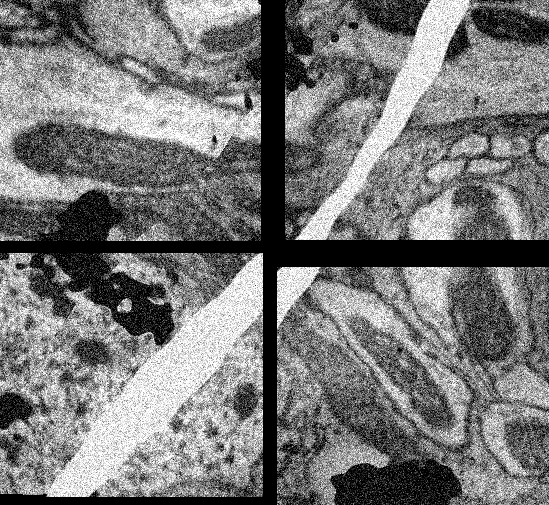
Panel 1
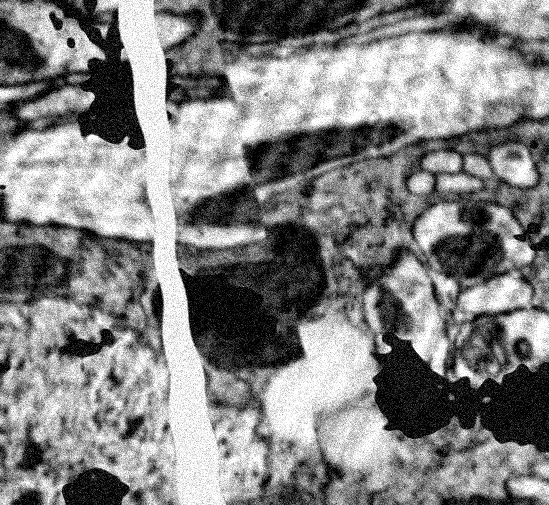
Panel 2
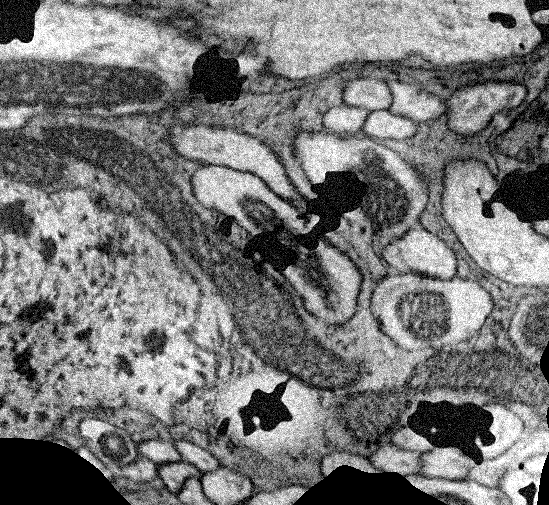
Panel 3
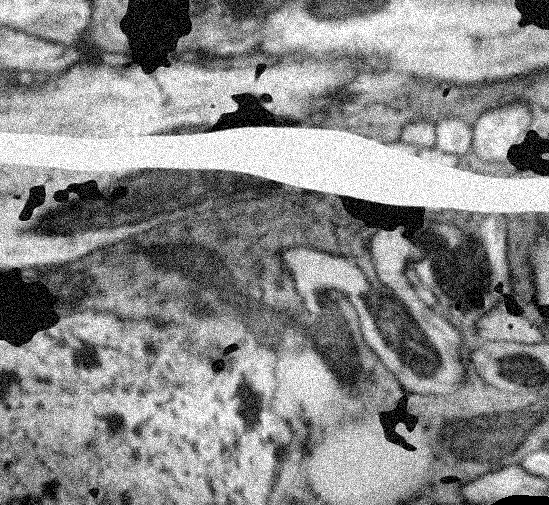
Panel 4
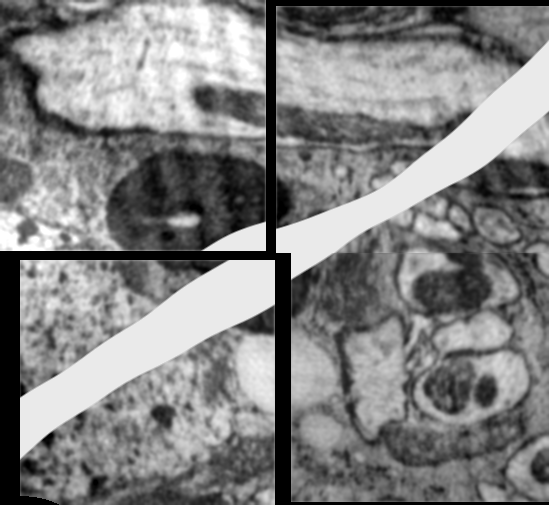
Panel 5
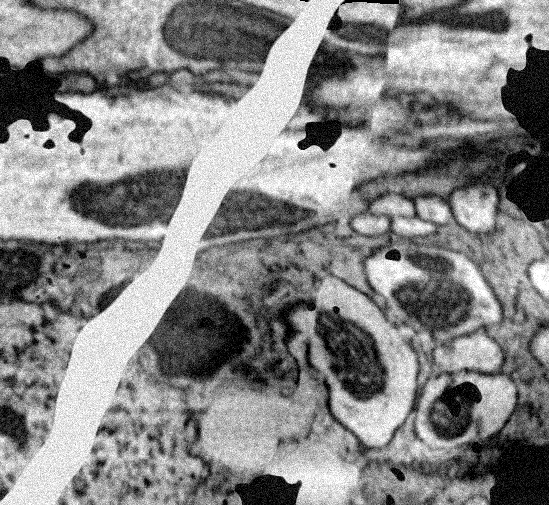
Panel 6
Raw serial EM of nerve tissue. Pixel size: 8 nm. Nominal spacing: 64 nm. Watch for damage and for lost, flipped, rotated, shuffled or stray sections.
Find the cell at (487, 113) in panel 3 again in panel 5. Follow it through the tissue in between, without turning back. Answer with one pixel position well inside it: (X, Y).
(493, 223)

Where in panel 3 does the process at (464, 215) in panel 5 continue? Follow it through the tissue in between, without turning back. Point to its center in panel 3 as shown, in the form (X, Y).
(412, 103)

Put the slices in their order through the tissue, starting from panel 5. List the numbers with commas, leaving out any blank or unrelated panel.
5, 2, 6, 4, 1, 3

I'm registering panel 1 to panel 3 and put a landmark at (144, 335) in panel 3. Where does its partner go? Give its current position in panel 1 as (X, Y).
(233, 401)

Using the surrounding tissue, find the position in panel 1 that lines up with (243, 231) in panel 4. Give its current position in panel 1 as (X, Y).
(235, 208)

